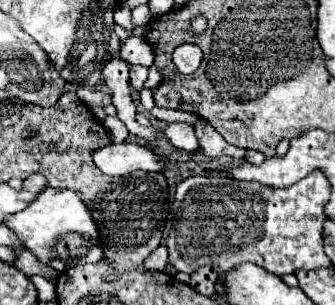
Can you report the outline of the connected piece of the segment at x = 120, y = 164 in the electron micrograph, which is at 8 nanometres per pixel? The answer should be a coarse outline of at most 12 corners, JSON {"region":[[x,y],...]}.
{"region":[[109,143],[93,151],[111,177],[137,169],[161,171],[165,161],[139,143]]}

